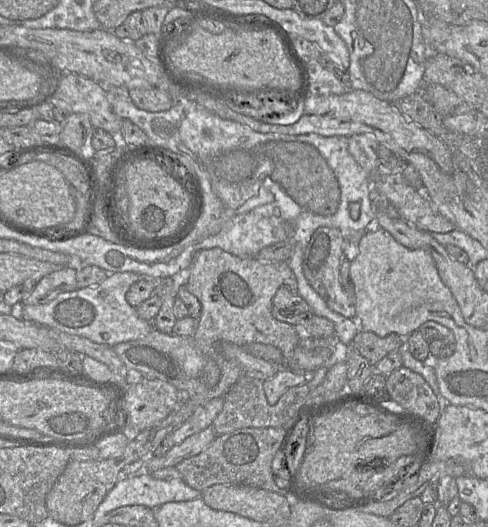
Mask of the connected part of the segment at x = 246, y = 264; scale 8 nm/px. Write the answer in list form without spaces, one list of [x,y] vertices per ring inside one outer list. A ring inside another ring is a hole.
[[[212,248],[198,251],[188,269],[190,275],[186,286],[202,307],[193,339],[203,353],[213,354],[215,351],[215,358],[221,369],[218,384],[207,395],[203,395],[205,402],[223,397],[243,376],[241,368],[236,363],[218,353],[217,345],[223,341],[240,347],[246,347],[251,343],[273,345],[281,350],[286,363],[280,367],[304,373],[313,373],[322,366],[329,369],[335,363],[340,352],[339,341],[325,343],[323,352],[307,350],[300,346],[302,340],[308,339],[309,336],[305,328],[280,322],[272,315],[273,298],[279,289],[286,288],[292,294],[298,294],[296,276],[287,262],[239,258],[220,248]]]

